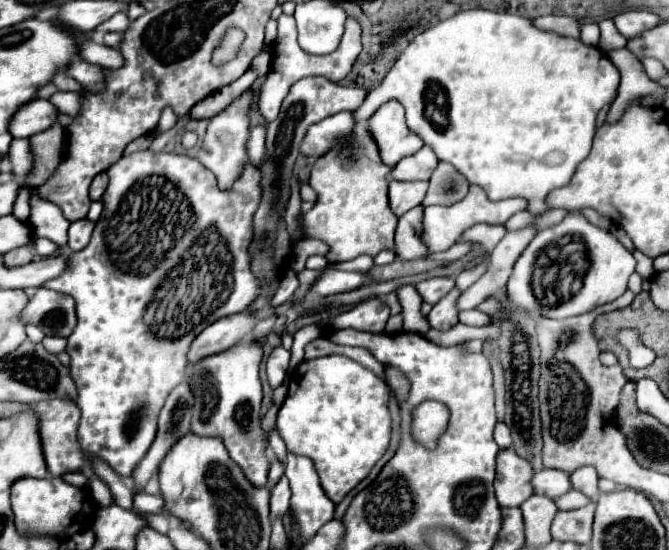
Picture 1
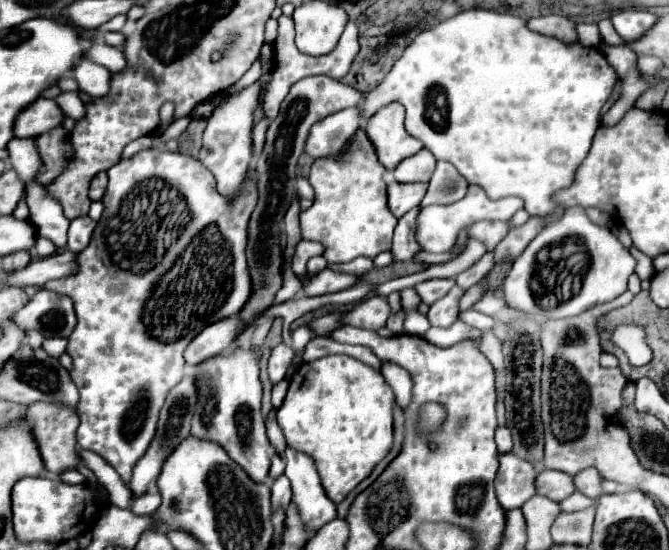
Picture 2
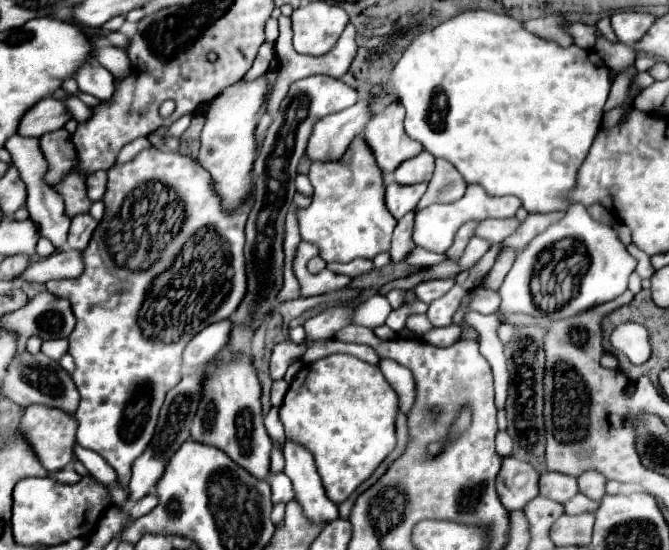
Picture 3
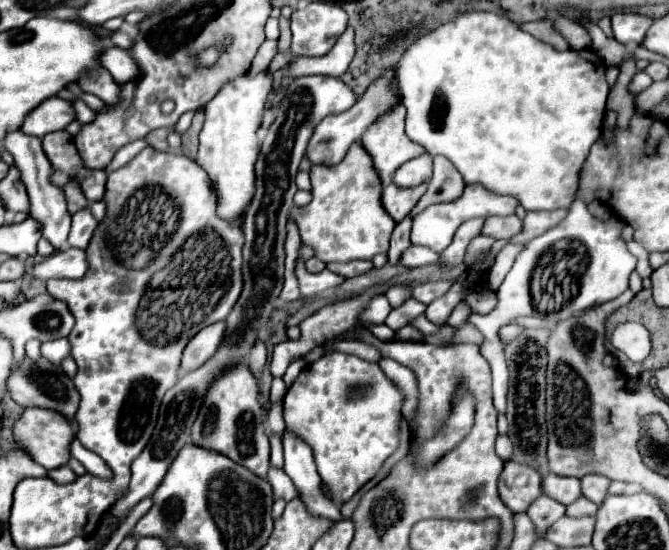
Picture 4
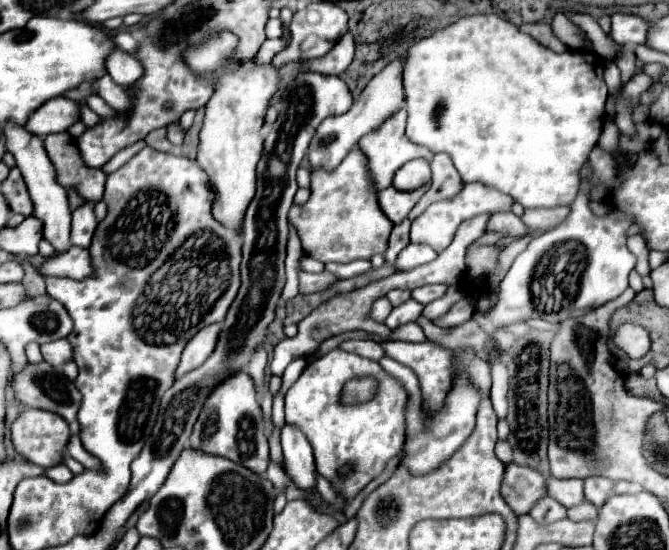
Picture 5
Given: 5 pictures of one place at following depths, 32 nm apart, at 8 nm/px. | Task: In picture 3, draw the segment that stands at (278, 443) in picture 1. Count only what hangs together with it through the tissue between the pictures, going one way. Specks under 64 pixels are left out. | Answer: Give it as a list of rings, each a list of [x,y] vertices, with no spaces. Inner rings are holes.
[[[272,406],[272,414],[270,414],[270,420],[266,420],[266,430],[268,430],[268,436],[280,444],[284,444],[286,436],[284,436],[284,426],[280,422],[280,416],[278,416],[278,408]]]

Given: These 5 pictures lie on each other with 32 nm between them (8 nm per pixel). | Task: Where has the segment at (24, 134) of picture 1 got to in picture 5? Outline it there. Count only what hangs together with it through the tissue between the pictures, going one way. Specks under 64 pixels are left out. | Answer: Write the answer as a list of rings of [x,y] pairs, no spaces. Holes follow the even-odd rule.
[[[58,96],[46,102],[46,106],[40,106],[38,112],[34,112],[28,118],[26,128],[32,134],[46,136],[54,132],[66,132],[78,120],[80,120],[80,104],[70,98]]]

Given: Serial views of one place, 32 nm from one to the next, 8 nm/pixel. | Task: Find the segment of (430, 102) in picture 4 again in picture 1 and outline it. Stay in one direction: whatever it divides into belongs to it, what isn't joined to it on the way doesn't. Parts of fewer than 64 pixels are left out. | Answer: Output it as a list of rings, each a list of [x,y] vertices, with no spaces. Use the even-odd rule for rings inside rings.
[[[464,10],[454,14],[448,20],[438,22],[436,26],[424,30],[422,34],[418,34],[408,48],[402,52],[402,56],[396,60],[396,64],[392,66],[392,70],[388,72],[388,76],[382,80],[382,84],[374,90],[368,92],[366,100],[362,102],[362,106],[358,108],[356,118],[358,120],[368,120],[384,102],[388,100],[398,100],[404,108],[406,108],[406,124],[408,128],[418,134],[426,146],[430,146],[434,150],[434,154],[438,156],[438,160],[450,162],[462,176],[466,176],[466,180],[470,184],[476,184],[480,188],[484,188],[484,192],[492,198],[492,200],[502,200],[502,198],[512,198],[512,196],[520,196],[526,198],[528,202],[528,210],[534,216],[540,216],[544,212],[548,212],[548,204],[546,198],[552,190],[566,186],[574,172],[576,166],[588,156],[590,146],[592,146],[592,138],[596,132],[596,116],[602,110],[602,106],[610,104],[616,98],[618,92],[618,84],[620,84],[620,74],[616,70],[616,66],[606,58],[606,54],[600,48],[594,46],[586,46],[580,40],[574,38],[564,38],[558,36],[554,32],[544,32],[532,26],[532,22],[528,18],[522,16],[514,16],[508,12],[492,12],[492,10]]]

